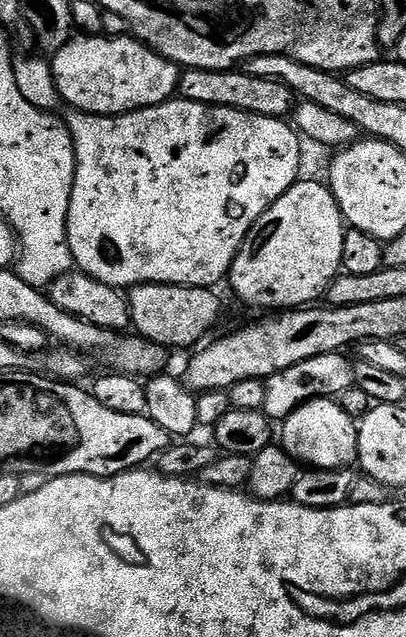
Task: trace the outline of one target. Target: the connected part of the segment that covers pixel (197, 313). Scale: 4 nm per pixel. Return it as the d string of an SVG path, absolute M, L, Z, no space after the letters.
M136 285L127 297L134 332L168 351L190 350L219 317L219 301L213 294L211 289L188 289L186 285Z

